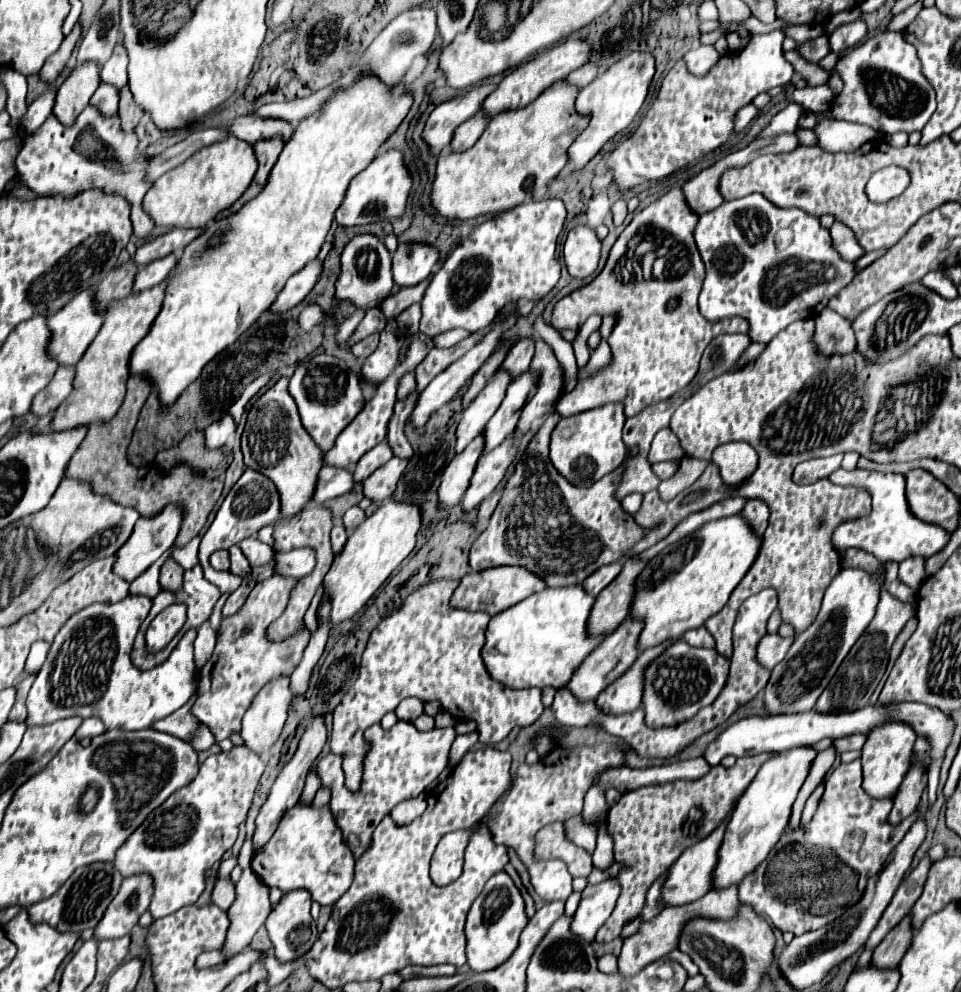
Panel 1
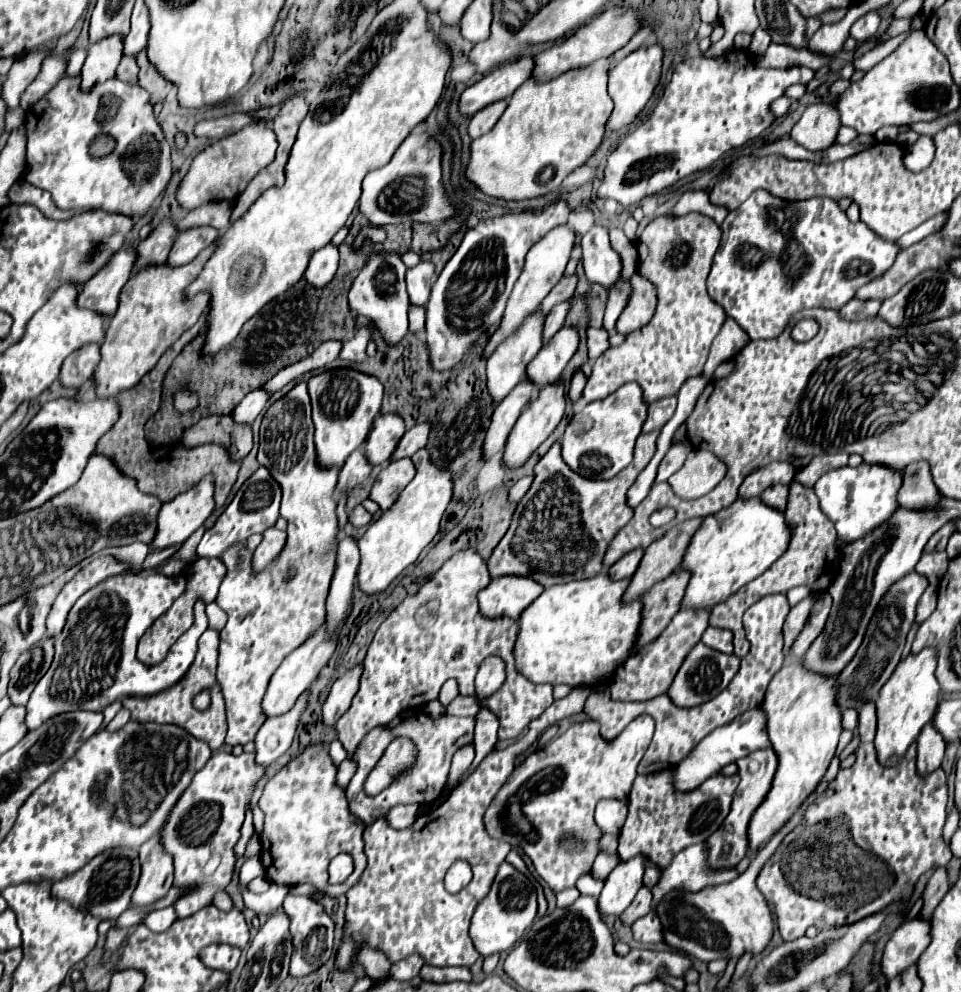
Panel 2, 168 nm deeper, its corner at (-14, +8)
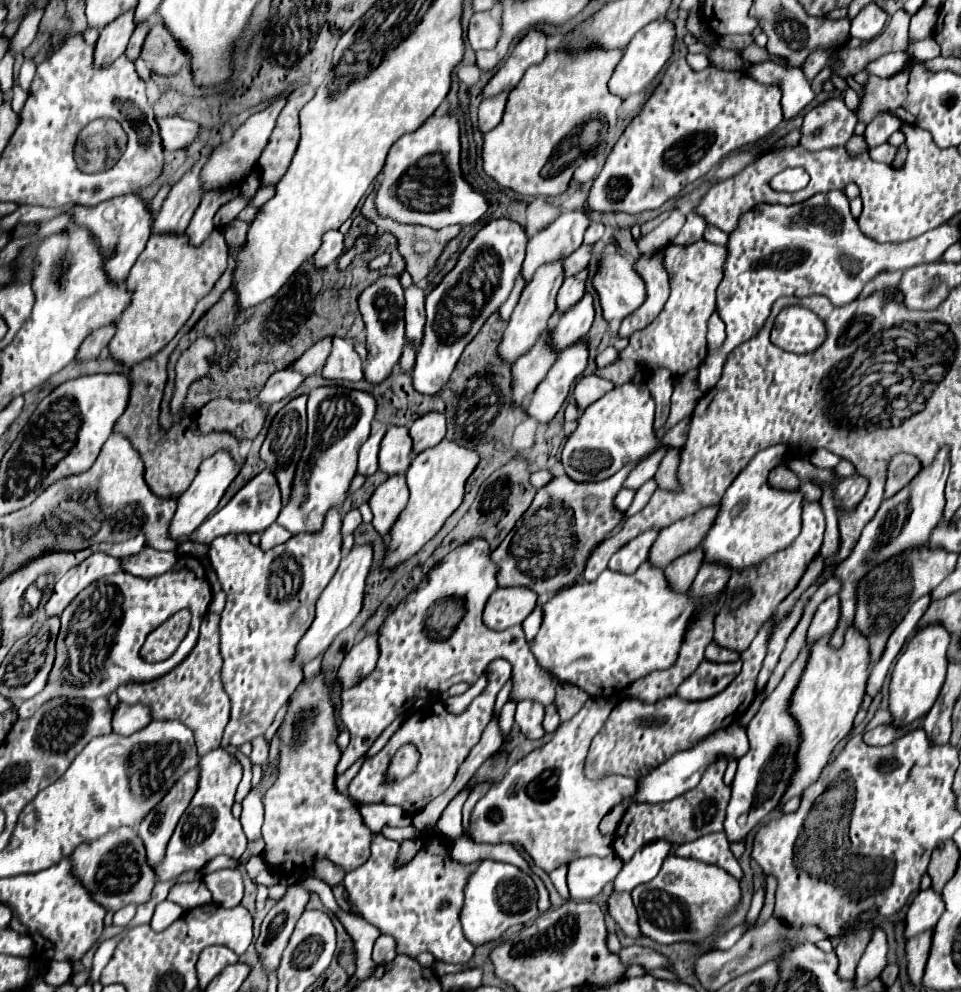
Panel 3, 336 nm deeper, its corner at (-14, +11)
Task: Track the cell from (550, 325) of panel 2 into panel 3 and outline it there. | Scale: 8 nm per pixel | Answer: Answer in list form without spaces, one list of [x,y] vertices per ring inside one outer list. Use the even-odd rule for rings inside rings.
[[[586,270],[578,272],[572,278],[566,278],[560,292],[558,292],[558,314],[564,314],[568,308],[572,308],[580,298],[584,296],[584,282],[586,282]]]

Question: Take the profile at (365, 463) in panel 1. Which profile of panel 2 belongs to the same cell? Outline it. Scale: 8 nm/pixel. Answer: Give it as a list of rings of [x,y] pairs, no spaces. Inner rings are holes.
[[[418,423],[412,429],[408,429],[402,437],[402,441],[398,443],[392,459],[404,459],[404,457],[412,457],[418,449],[424,449],[428,443],[428,433],[430,433],[430,425],[428,423]]]

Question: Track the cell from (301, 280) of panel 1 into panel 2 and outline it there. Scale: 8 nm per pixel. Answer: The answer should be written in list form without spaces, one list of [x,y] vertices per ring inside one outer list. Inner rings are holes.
[[[330,243],[328,247],[318,249],[312,255],[308,269],[304,273],[304,279],[314,287],[324,287],[326,283],[330,283],[336,269],[338,269],[338,247]]]

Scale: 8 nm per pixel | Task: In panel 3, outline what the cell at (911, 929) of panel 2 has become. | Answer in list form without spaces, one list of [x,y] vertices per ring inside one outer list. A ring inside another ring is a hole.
[[[932,888],[920,892],[906,914],[906,928],[904,928],[904,938],[910,940],[922,932],[928,932],[936,926],[940,916],[944,914],[944,902],[942,896],[936,894]]]

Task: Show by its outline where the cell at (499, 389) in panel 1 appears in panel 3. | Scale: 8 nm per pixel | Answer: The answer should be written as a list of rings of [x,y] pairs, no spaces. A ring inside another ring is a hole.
[[[552,262],[552,264],[544,264],[536,270],[532,282],[522,290],[522,296],[520,296],[520,302],[516,304],[512,316],[510,316],[510,322],[508,322],[508,328],[504,330],[504,336],[500,340],[500,346],[498,346],[498,358],[508,362],[508,364],[514,364],[522,354],[526,354],[536,342],[538,338],[548,330],[548,320],[552,318],[552,314],[556,312],[556,294],[558,294],[558,288],[562,286],[564,282],[564,276],[562,276],[562,262]]]

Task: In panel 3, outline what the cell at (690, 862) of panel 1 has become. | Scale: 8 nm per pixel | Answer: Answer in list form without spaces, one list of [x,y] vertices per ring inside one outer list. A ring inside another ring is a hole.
[[[802,648],[796,662],[788,668],[782,682],[774,688],[774,692],[762,702],[756,716],[748,722],[748,738],[750,738],[750,750],[746,756],[738,759],[738,770],[732,782],[732,798],[726,812],[724,832],[728,836],[728,842],[744,842],[750,830],[756,828],[778,804],[780,796],[786,790],[788,778],[794,770],[794,754],[800,738],[796,736],[796,724],[792,718],[788,718],[788,696],[792,694],[792,686],[796,686],[800,678],[800,670],[804,670],[804,662],[808,658],[808,648]]]

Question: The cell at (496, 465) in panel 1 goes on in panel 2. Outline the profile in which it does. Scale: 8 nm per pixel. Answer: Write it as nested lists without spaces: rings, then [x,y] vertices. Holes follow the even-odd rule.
[[[556,383],[556,385],[546,385],[540,389],[538,397],[524,409],[524,413],[520,415],[520,419],[516,421],[508,443],[506,443],[506,451],[504,451],[504,463],[510,469],[516,469],[520,465],[524,465],[524,461],[538,449],[540,443],[544,443],[548,439],[548,435],[556,429],[556,425],[560,423],[560,419],[564,417],[564,385]]]

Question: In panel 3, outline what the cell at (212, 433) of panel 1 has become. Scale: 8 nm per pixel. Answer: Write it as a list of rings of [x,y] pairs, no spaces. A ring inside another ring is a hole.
[[[280,370],[280,372],[276,372],[276,374],[272,374],[272,376],[268,378],[268,382],[266,382],[264,388],[258,392],[258,396],[256,396],[254,402],[268,408],[270,404],[282,400],[282,398],[288,396],[292,390],[296,390],[302,380],[304,380],[304,376],[296,374],[294,370]]]

